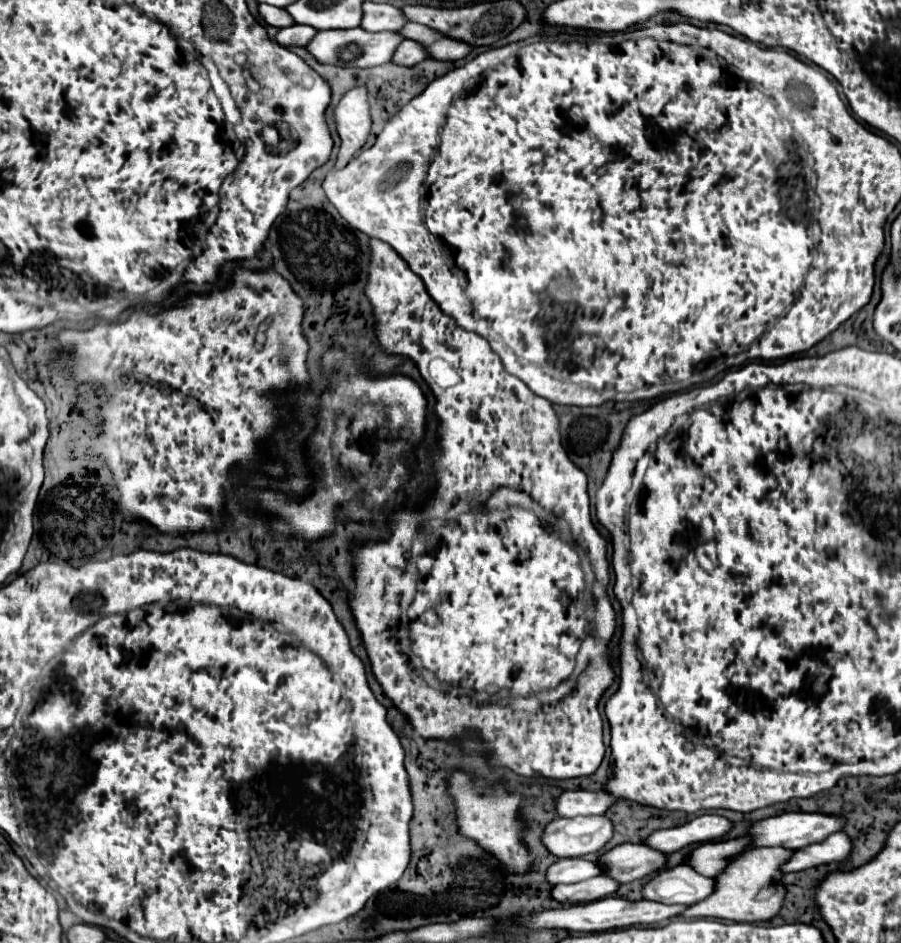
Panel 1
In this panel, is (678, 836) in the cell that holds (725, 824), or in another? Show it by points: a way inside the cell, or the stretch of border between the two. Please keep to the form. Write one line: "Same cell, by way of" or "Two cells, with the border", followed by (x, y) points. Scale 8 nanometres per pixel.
Same cell, by way of (701, 831)

